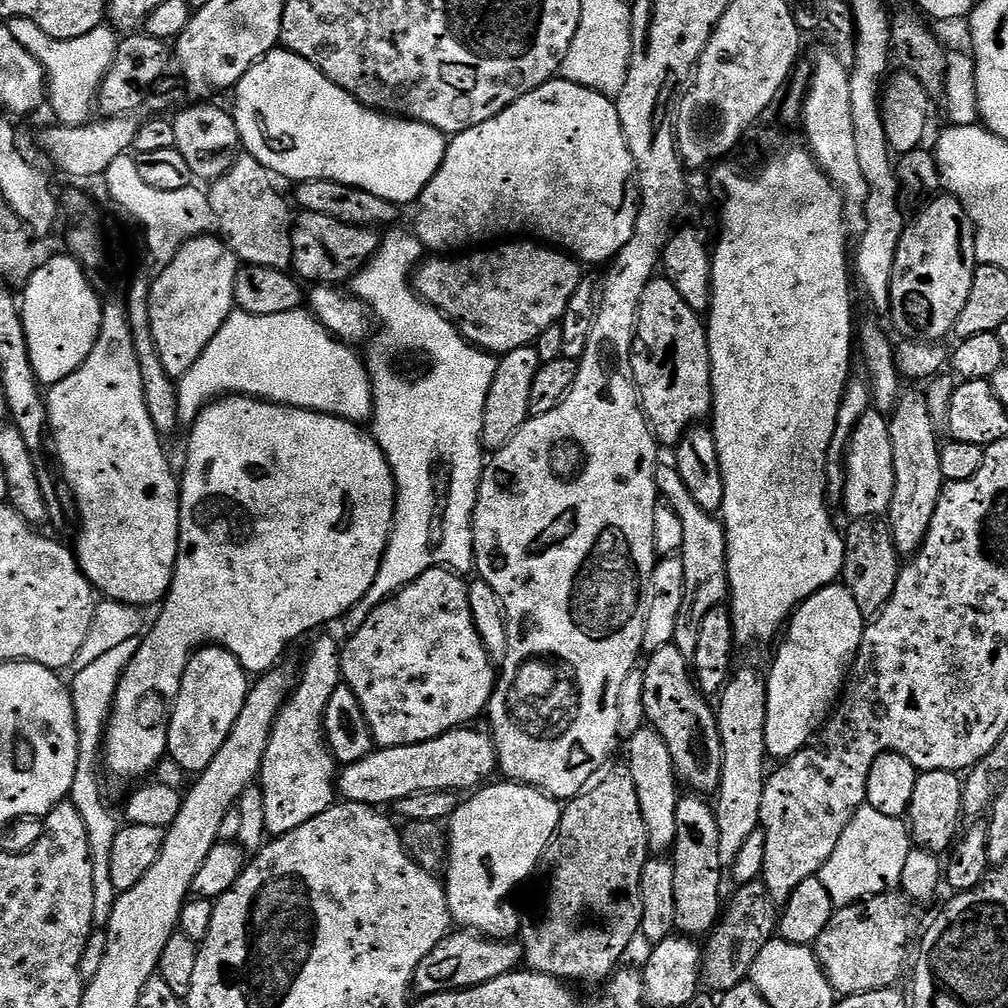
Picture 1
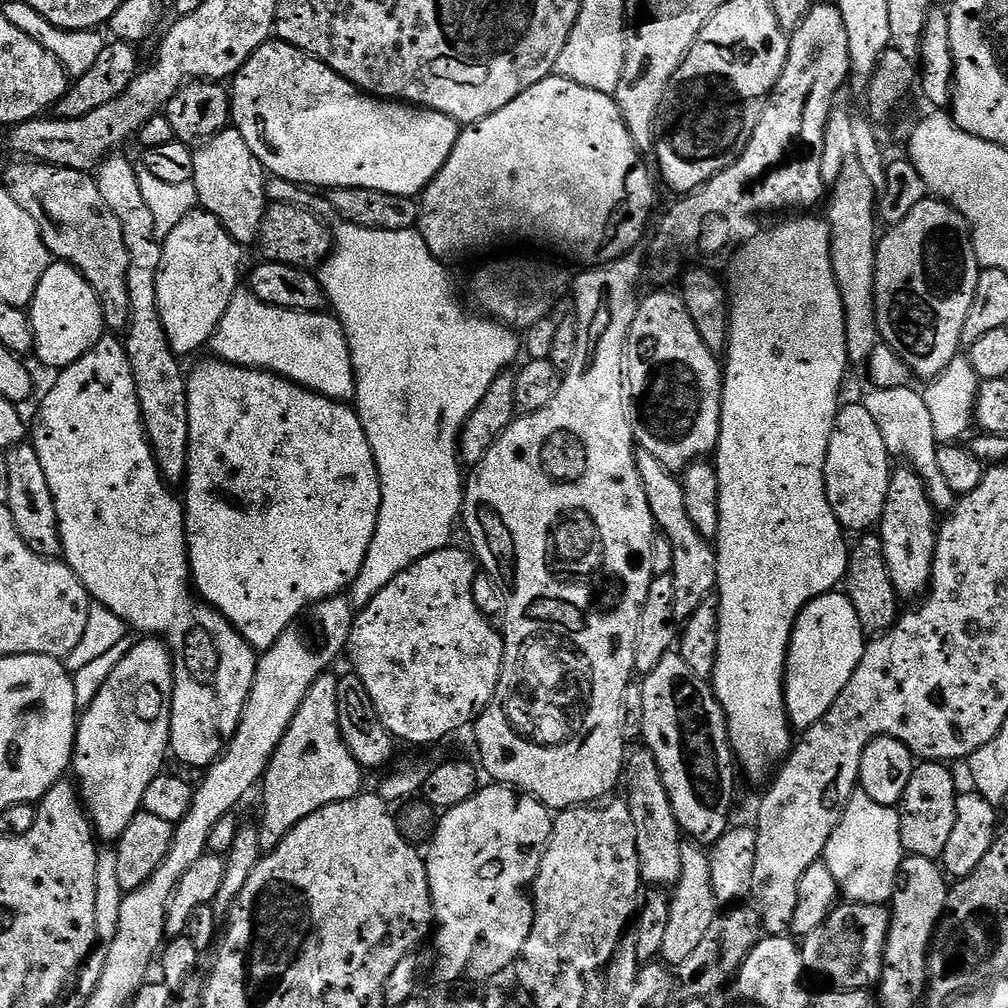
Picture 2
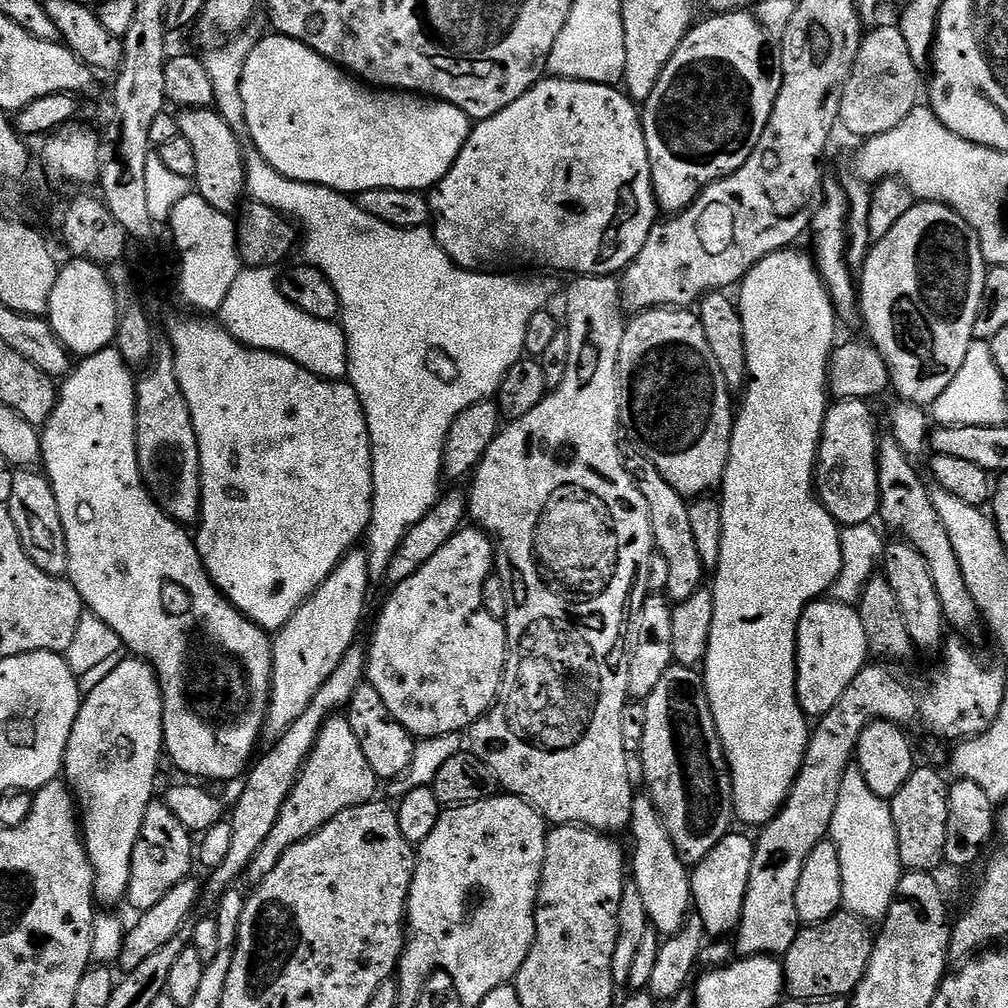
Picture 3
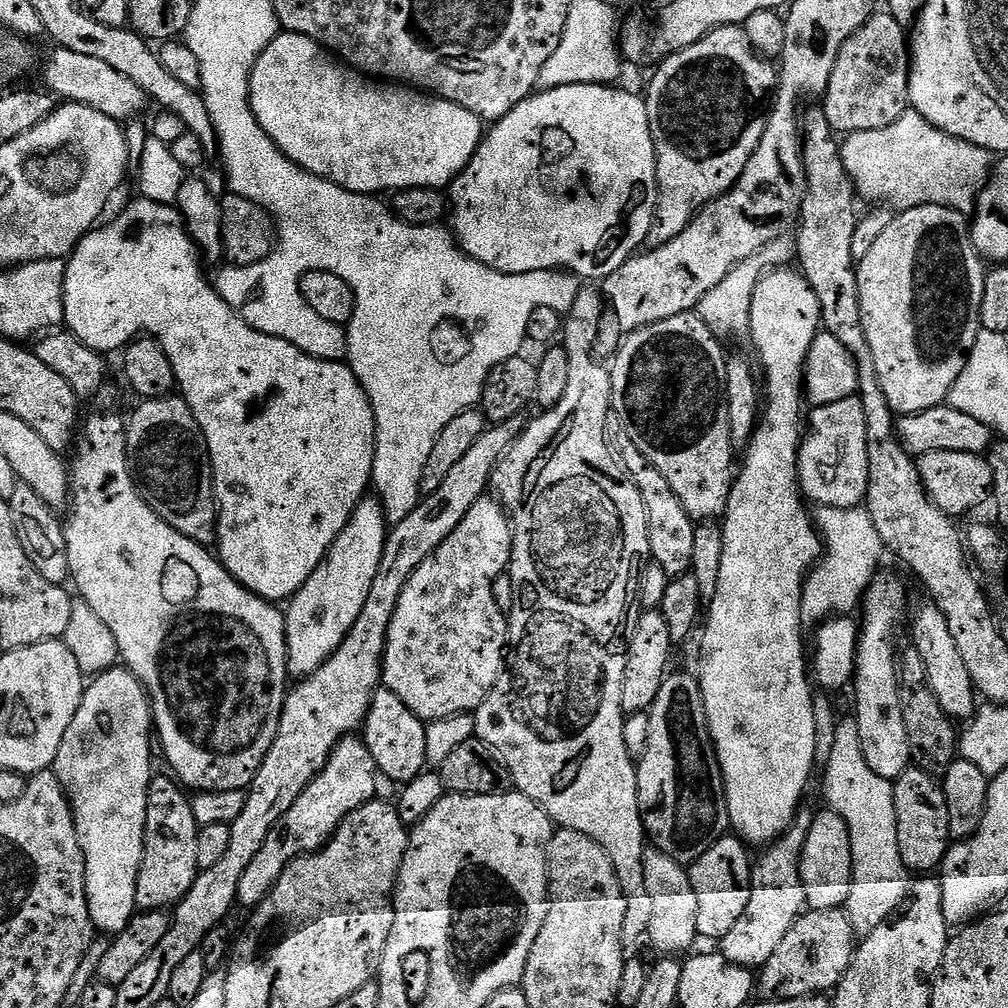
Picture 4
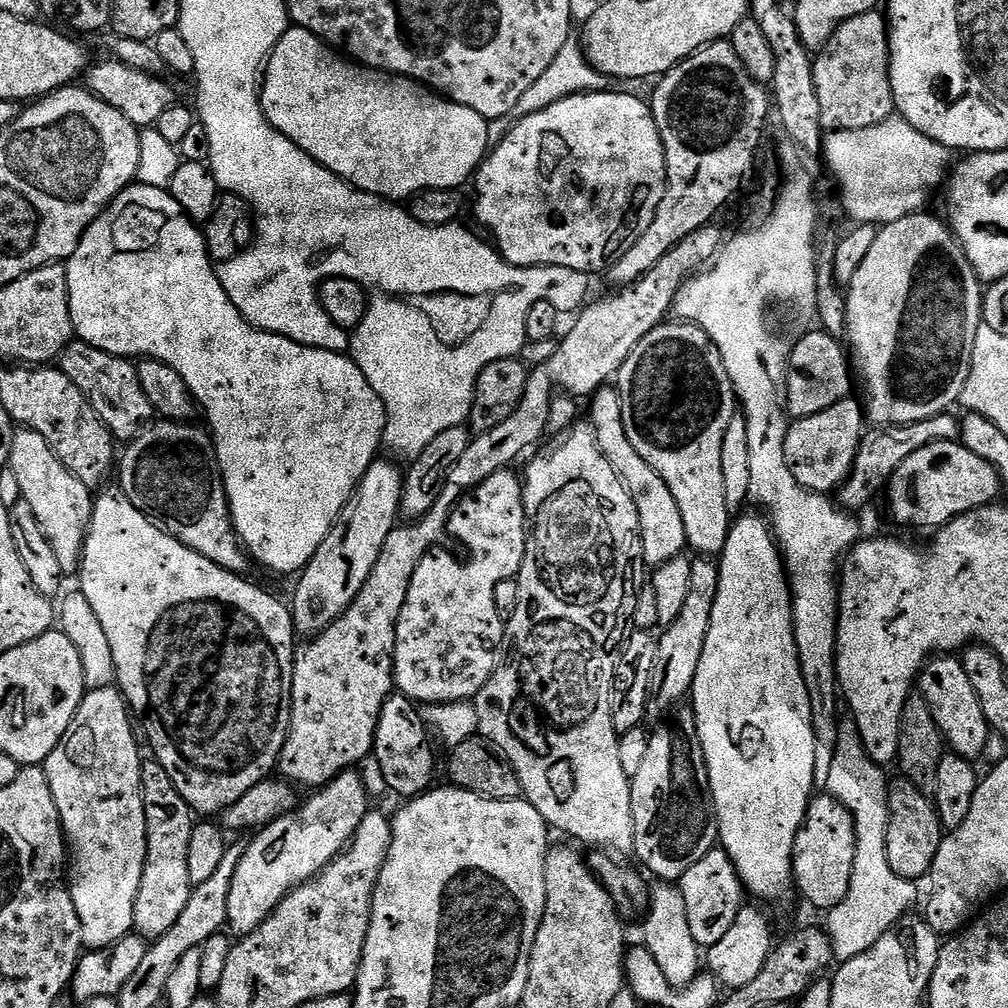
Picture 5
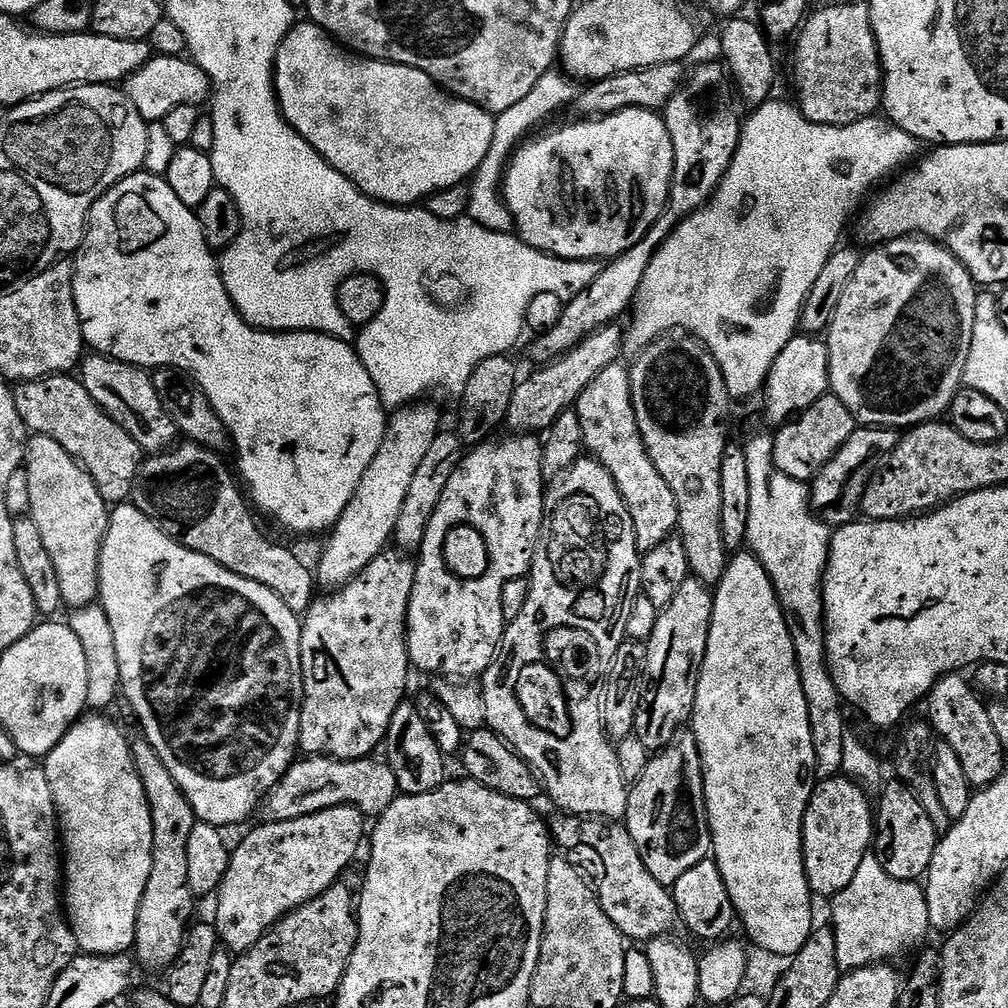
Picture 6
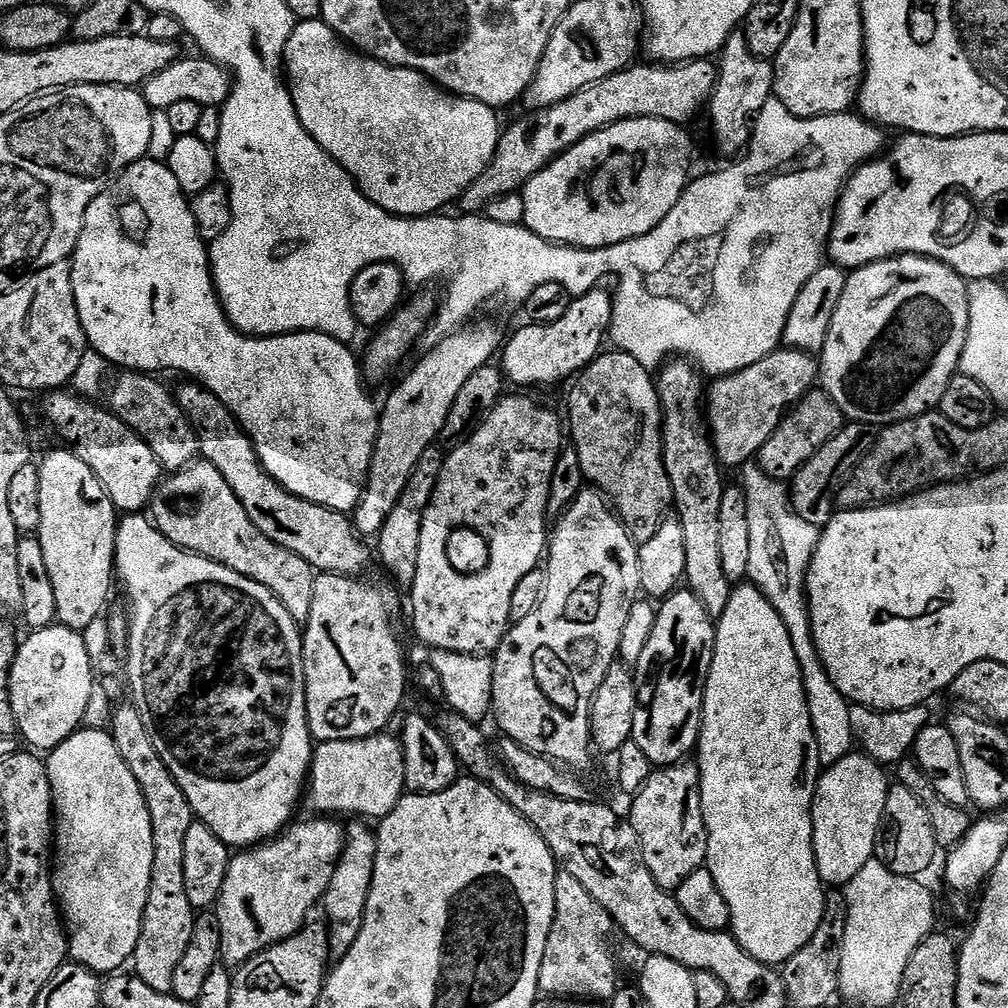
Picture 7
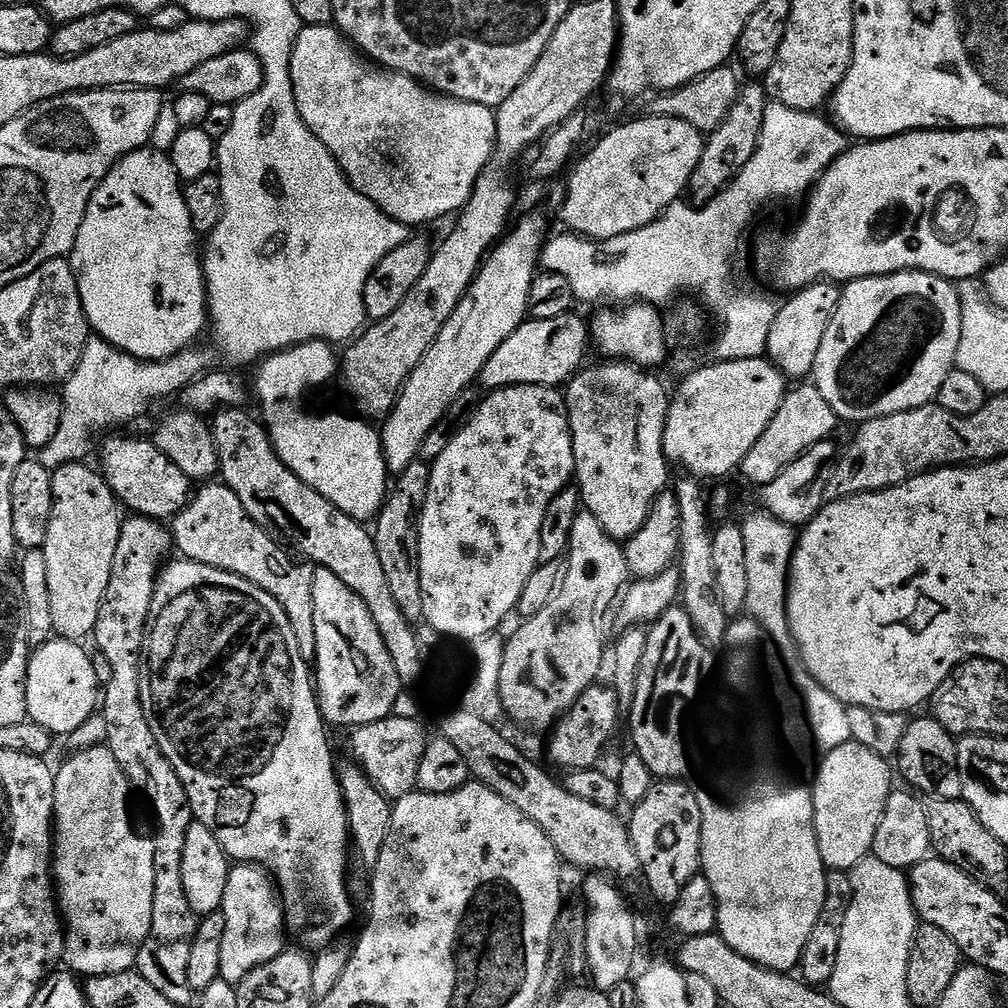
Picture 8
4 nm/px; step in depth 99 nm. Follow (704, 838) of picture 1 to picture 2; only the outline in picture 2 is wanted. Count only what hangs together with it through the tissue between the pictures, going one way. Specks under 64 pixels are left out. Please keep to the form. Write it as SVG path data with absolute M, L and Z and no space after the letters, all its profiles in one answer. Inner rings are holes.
M699 842L681 843L682 874L670 892L670 922L662 942L659 959L668 966L678 966L699 945L718 914L718 901L710 880L710 852Z

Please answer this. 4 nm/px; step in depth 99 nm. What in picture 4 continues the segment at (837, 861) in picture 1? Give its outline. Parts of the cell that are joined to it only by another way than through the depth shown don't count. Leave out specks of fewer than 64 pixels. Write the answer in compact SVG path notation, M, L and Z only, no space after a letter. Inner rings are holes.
M817 695L812 705L816 723L816 763L822 768L825 763L824 800L828 803L825 805L846 824L852 847L852 881L846 911L857 933L867 934L903 905L910 888L910 873L898 854L893 781L874 774L874 770L866 766L856 719L848 718L836 724L832 704L824 696Z

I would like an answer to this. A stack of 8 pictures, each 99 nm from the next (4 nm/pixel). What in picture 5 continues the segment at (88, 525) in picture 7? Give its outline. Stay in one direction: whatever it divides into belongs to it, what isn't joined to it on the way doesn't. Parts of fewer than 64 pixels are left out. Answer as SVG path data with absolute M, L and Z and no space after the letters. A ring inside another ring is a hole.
M20 428L11 433L7 467L14 470L20 495L30 510L34 510L34 518L38 518L50 546L54 546L54 554L64 573L79 573L84 539L88 537L88 523L92 521L93 489L78 482L78 478L62 466L54 450L50 450L46 438L29 428Z

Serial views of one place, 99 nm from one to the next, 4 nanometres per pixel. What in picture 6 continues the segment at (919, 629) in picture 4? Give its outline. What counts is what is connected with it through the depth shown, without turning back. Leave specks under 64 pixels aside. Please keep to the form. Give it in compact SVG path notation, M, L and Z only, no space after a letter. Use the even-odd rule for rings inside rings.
M964 674L944 676L932 687L926 697L928 704L927 723L943 743L958 754L958 762L962 762L962 770L970 781L973 789L985 788L992 784L1006 770L1006 753L1002 750L1002 742L994 726L990 722L988 704L982 699L981 693L974 687L973 681Z

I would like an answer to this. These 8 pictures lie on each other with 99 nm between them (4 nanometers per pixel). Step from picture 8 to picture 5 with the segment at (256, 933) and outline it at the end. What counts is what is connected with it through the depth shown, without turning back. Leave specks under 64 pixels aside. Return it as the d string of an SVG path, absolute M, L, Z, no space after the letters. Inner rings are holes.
M356 770L341 772L335 780L313 791L308 801L301 803L289 815L278 818L274 823L266 825L255 833L252 841L247 841L242 862L238 862L238 870L234 870L234 878L230 882L230 906L228 907L227 931L233 937L248 936L270 913L300 884L312 880L327 864L339 856L352 842L352 836L362 826L362 818L370 811L368 792L364 789L364 780Z

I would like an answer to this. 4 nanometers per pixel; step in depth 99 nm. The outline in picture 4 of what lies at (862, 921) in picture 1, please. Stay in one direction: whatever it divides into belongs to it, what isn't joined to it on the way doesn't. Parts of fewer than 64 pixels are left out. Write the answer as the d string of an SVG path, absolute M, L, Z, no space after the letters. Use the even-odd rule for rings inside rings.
M831 908L797 916L790 934L758 972L760 1000L789 1000L831 993L842 982L858 947L858 933L847 911Z

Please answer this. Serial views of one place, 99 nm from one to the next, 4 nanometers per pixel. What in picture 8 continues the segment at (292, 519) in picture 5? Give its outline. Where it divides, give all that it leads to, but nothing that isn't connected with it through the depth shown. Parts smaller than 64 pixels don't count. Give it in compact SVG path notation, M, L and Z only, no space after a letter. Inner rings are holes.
M146 147L138 152L131 152L130 155L122 157L110 170L110 174L106 174L106 178L94 190L94 194L88 203L86 214L82 218L82 226L78 230L78 238L74 242L70 253L70 263L76 275L78 290L82 298L84 313L88 319L89 329L99 339L105 340L107 344L112 344L118 350L122 350L139 360L169 360L170 357L178 355L179 352L189 351L195 345L192 343L203 332L205 335L206 329L210 324L208 286L204 282L202 252L198 244L196 248L196 240L198 240L198 233L196 233L192 225L190 210L186 210L182 181L180 175L174 170L171 155L165 154L163 151L155 151L151 147ZM310 340L307 344L296 344L263 357L256 372L254 400L260 403L259 419L268 429L280 461L291 468L295 476L302 478L306 486L334 502L338 510L350 518L368 522L379 514L390 491L390 469L384 461L379 431L375 427L372 429L367 419L355 415L328 412L325 416L311 416L296 405L311 388L335 376L337 379L336 352L333 345L323 340Z

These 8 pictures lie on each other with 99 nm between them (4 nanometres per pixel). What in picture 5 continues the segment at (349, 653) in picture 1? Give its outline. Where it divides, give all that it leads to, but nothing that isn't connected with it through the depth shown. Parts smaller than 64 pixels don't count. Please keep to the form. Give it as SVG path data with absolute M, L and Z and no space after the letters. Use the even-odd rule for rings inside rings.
M512 470L495 472L490 474L490 478L486 478L477 488L466 492L458 503L456 509L450 514L448 519L449 537L456 539L456 544L460 548L464 548L464 552L468 556L455 556L452 552L440 552L441 550L431 551L426 554L426 558L422 558L422 562L418 562L418 566L414 570L414 578L410 590L406 594L406 602L402 606L402 614L398 614L398 622L396 623L396 645L394 646L394 666L392 667L392 675L394 677L395 687L398 689L399 695L408 697L413 702L425 704L453 704L459 700L471 701L486 686L486 682L490 682L490 678L496 673L498 667L498 655L496 651L501 651L502 645L505 643L504 629L506 627L505 617L500 615L498 606L495 605L495 587L503 580L513 579L520 574L520 567L524 561L526 554L526 546L528 545L528 518L524 515L524 485L521 477L512 473Z

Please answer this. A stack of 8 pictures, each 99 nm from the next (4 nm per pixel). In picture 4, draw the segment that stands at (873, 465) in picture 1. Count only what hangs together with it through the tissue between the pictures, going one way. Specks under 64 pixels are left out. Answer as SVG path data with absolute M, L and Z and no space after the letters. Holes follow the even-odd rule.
M857 395L812 408L806 416L796 479L805 501L821 508L859 508L867 498L866 419Z

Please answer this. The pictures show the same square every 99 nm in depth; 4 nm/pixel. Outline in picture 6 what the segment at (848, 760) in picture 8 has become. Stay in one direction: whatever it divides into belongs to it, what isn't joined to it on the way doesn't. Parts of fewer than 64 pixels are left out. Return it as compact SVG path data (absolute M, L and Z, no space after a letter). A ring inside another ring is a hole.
M843 774L819 781L812 790L804 819L804 865L806 878L817 897L835 898L842 890L846 890L846 886L850 886L854 879L858 866L862 866L862 858L870 854L874 844L874 804L873 801L868 801L868 796L863 791L867 792L857 781Z

